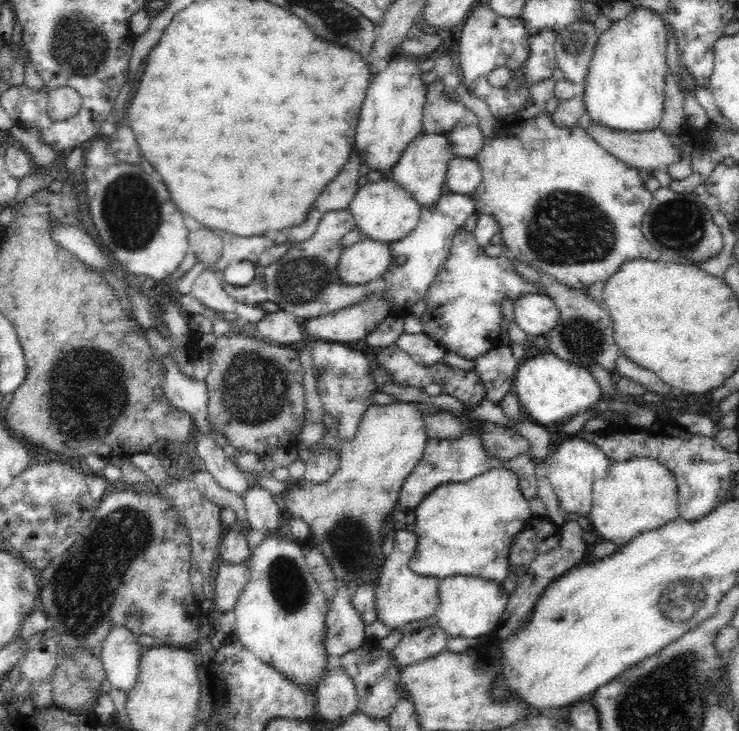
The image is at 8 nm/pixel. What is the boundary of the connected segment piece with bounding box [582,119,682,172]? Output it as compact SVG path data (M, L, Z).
M585 119L582 122L582 127L585 127L585 132L601 146L604 150L617 156L622 162L638 168L642 171L654 171L658 168L665 168L670 164L677 163L681 160L679 150L673 144L673 137L668 136L659 126L651 131L634 132L626 130L612 129L606 125L600 125Z

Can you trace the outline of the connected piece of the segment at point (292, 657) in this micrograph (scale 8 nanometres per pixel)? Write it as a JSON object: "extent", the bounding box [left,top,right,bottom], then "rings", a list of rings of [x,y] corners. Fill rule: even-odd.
{"extent":[233,534,330,693],"rings":[[[270,534],[256,545],[247,560],[250,578],[233,609],[238,640],[297,686],[316,693],[318,682],[328,670],[324,640],[330,603],[310,572],[302,546],[291,538]]]}

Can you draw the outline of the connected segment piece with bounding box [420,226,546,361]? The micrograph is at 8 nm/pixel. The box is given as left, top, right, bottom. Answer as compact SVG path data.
M462 226L454 235L452 248L442 271L434 277L424 296L425 311L420 316L424 333L447 351L474 361L502 345L500 324L505 319L502 302L518 300L524 294L546 294L546 287L524 279L508 254L491 257L482 251L473 231Z

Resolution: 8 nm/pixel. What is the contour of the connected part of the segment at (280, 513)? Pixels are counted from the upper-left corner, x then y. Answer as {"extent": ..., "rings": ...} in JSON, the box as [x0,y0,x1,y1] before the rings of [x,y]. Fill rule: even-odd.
{"extent":[243,486,285,532],"rings":[[[251,486],[243,499],[250,529],[271,532],[280,527],[285,513],[277,496],[264,488]]]}

